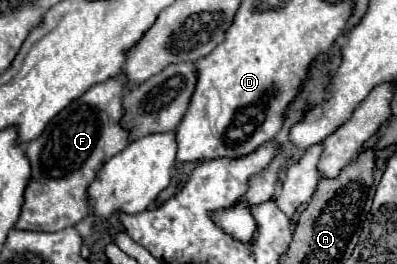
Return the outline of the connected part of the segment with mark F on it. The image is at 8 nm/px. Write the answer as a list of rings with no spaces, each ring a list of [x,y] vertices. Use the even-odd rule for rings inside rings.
[[[121,75],[87,89],[77,101],[61,111],[61,117],[49,121],[45,131],[27,145],[31,161],[31,181],[25,189],[25,203],[17,229],[27,231],[61,231],[77,225],[89,213],[89,185],[107,159],[123,151],[129,143],[129,131],[121,127],[123,109]]]

